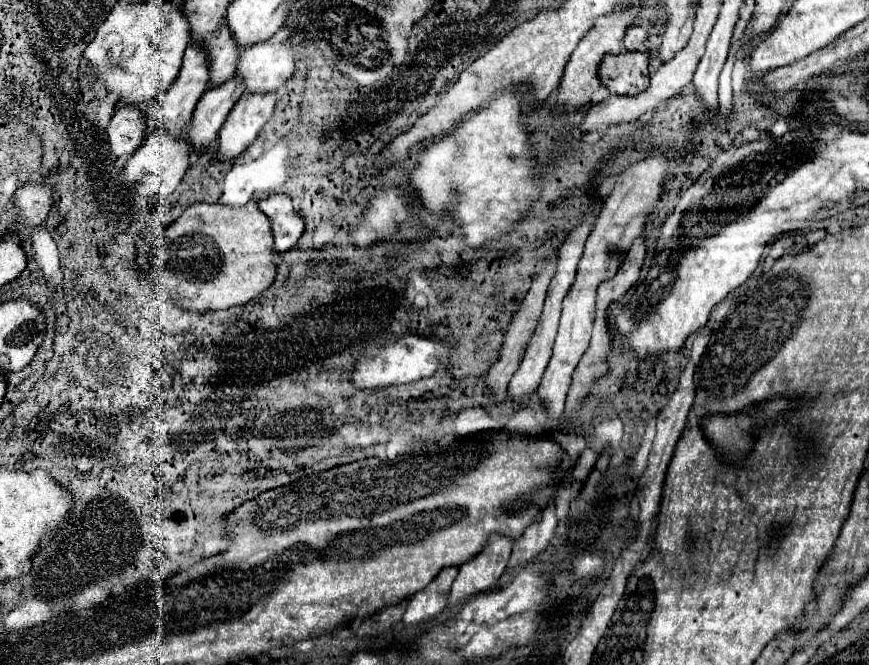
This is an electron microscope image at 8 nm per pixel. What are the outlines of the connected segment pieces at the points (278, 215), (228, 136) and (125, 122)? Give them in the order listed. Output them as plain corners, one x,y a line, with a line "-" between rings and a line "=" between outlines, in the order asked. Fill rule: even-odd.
275,194
265,200
259,200
259,208
273,224
273,238
275,238
275,250
287,252
293,248
303,234
303,220
297,216
291,198
287,194
=
277,94
271,96
241,96
229,112
217,140
215,160
235,160
259,134
271,118
277,104
=
121,108
107,126
107,144
113,160
129,156
143,138
143,112
139,108

